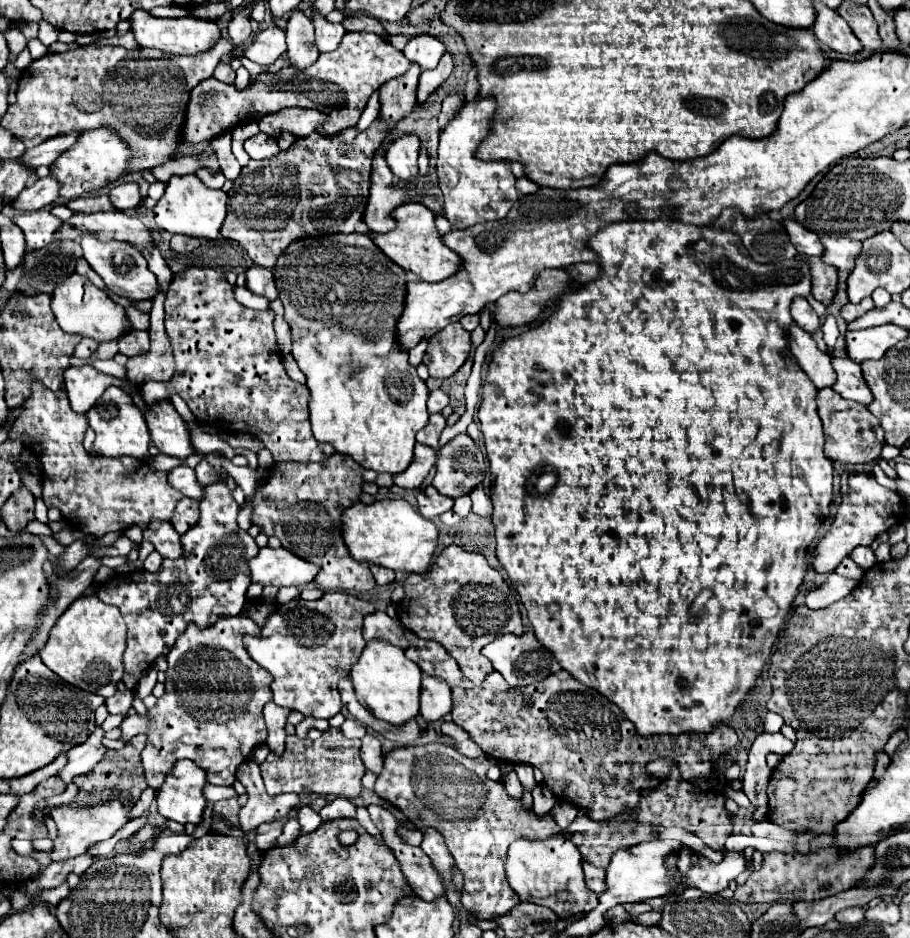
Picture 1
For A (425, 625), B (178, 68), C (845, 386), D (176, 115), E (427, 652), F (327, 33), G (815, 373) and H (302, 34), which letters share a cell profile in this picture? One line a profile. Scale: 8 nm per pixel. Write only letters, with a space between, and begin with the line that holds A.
A
B D
C
E
F
G
H

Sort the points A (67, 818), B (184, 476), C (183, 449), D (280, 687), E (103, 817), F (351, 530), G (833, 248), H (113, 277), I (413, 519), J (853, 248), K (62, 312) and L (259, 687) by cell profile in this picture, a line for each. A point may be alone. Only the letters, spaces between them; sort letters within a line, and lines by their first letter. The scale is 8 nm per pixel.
A E
B
C
D
F I
G J
H
K
L

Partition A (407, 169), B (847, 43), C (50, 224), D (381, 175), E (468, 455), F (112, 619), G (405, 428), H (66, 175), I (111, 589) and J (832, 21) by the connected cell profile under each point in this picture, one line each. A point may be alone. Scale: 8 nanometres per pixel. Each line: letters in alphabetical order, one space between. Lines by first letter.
A
B J
C
D
E
F
G
H
I

